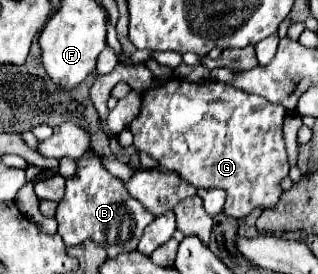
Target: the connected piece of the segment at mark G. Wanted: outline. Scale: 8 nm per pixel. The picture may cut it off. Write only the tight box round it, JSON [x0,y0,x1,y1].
[130,78,288,218]

